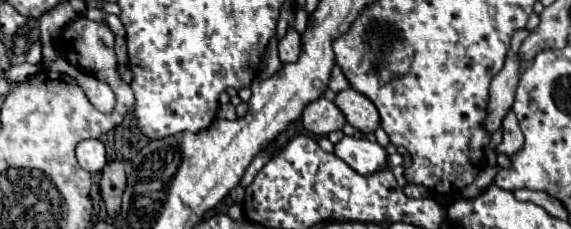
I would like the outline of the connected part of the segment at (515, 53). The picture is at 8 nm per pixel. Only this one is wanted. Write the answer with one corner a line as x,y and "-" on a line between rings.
521,28
513,34
511,40
511,48
505,60
503,70
491,80
491,88
489,88
489,108
487,108
487,120
485,120
485,128
489,132
495,132
505,114
511,110
511,104
515,102
515,88
519,86
519,78
521,78
521,58
519,58
519,48
523,44
523,40
529,36
527,28

